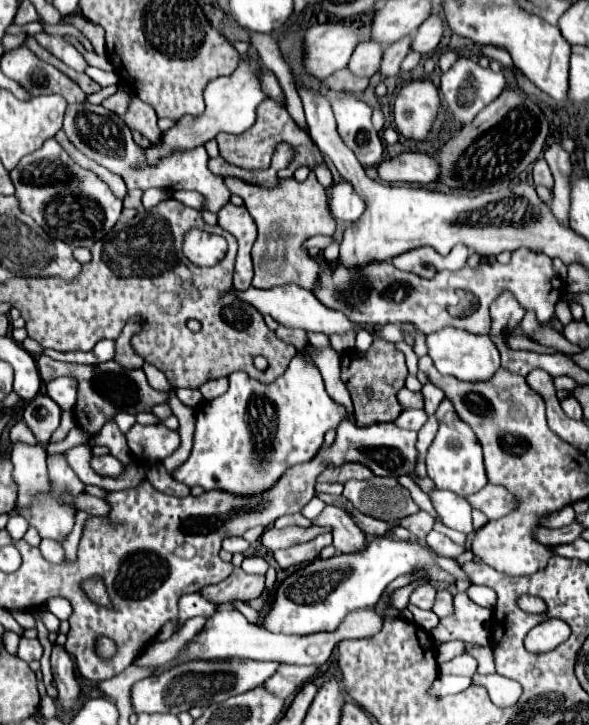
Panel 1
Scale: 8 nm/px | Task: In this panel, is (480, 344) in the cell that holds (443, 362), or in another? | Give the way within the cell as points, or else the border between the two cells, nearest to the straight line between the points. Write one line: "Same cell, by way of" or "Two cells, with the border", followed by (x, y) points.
Same cell, by way of (449, 365), (457, 354)

